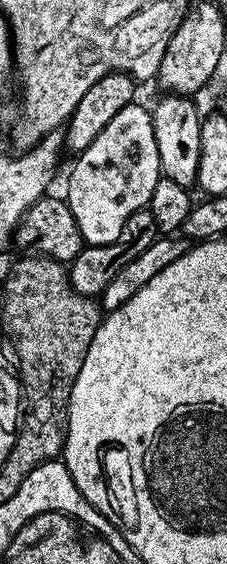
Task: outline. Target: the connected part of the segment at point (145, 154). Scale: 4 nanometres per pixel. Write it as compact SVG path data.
M139 102L127 104L106 122L102 134L98 134L75 160L66 193L74 222L78 222L85 245L114 242L114 238L122 234L126 218L139 208L148 207L150 194L154 194L154 186L162 178L151 111Z

